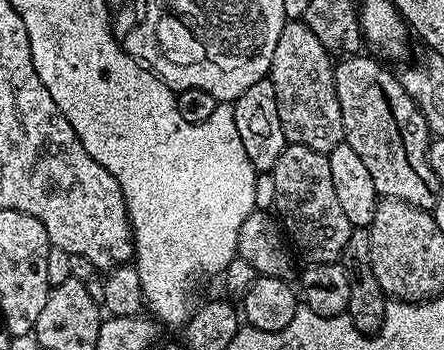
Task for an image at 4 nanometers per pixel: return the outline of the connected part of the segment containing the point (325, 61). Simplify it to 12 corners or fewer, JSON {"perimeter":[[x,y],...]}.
{"perimeter":[[313,29],[303,83],[277,113],[288,144],[329,153],[343,138],[335,63]]}

